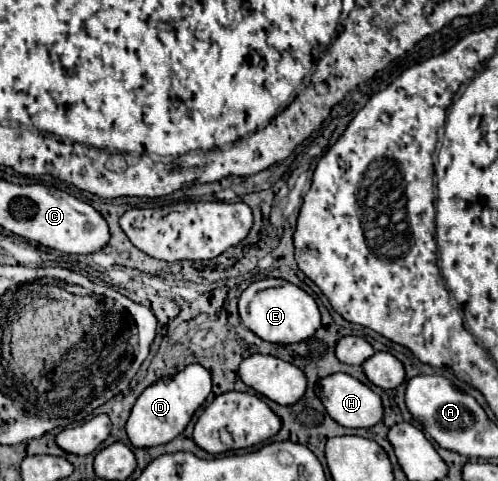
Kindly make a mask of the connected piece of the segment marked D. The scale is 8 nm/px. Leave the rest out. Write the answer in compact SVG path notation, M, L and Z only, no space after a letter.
M187 365L183 371L179 371L173 379L169 381L157 381L155 385L147 387L127 421L127 435L133 447L155 447L155 445L165 445L179 437L187 423L191 421L193 413L203 405L203 401L211 393L211 375L205 367L201 365Z

